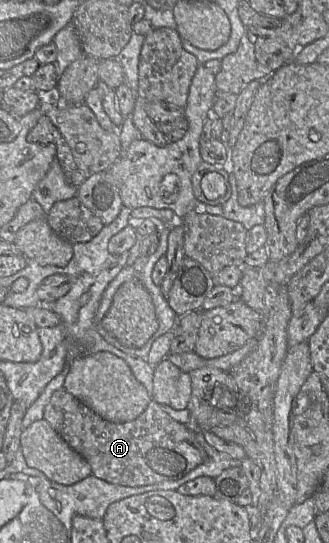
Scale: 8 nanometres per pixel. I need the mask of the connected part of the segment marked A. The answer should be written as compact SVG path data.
M61 388L45 406L43 419L89 463L94 476L112 484L135 487L176 480L206 458L196 439L198 430L174 420L153 399L136 419L114 423L101 418Z

